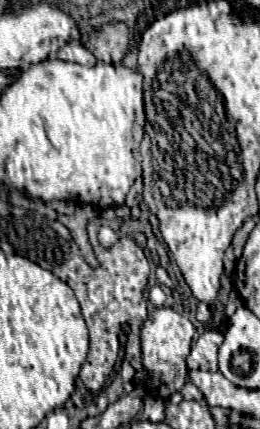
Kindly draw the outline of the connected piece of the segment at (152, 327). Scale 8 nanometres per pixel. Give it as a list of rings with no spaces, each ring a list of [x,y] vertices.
[[[155,308],[149,318],[151,322],[145,322],[145,328],[141,328],[143,366],[149,374],[149,392],[153,392],[163,400],[169,400],[169,396],[179,392],[187,380],[189,372],[187,372],[185,358],[189,356],[191,340],[196,329],[186,316],[177,314],[171,308]]]

